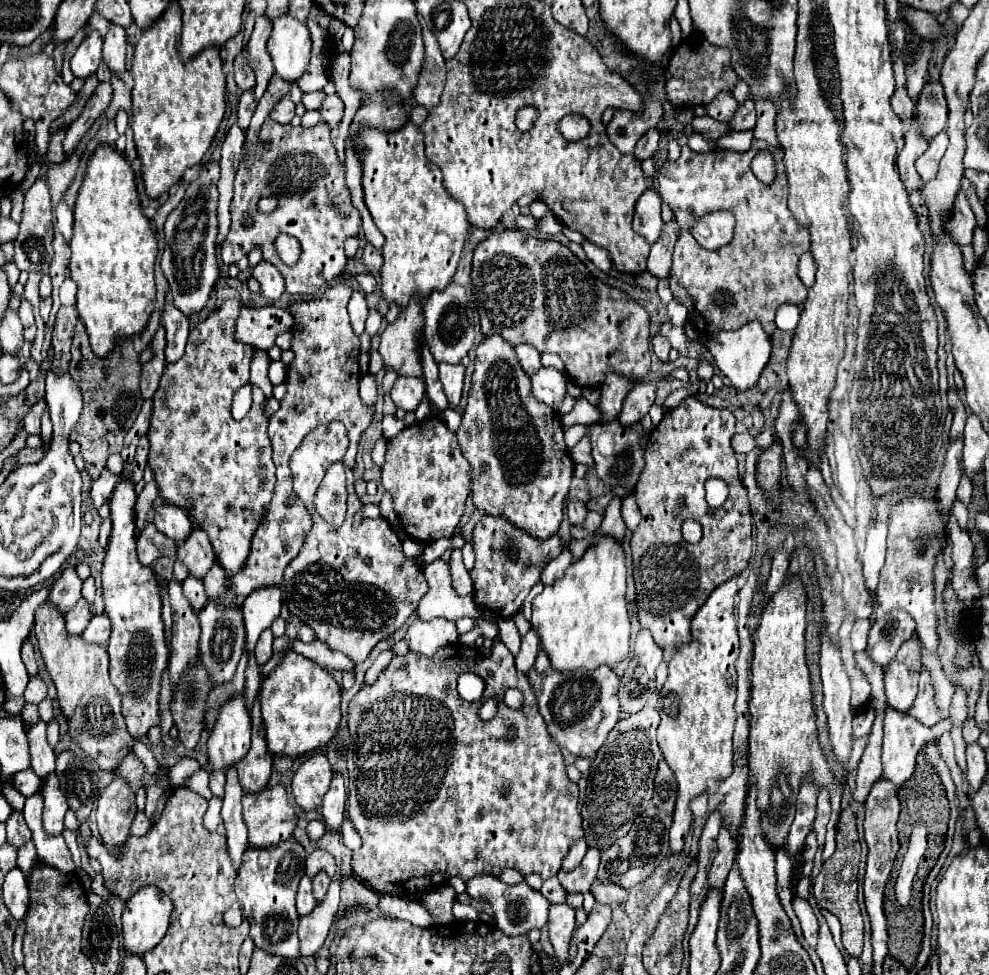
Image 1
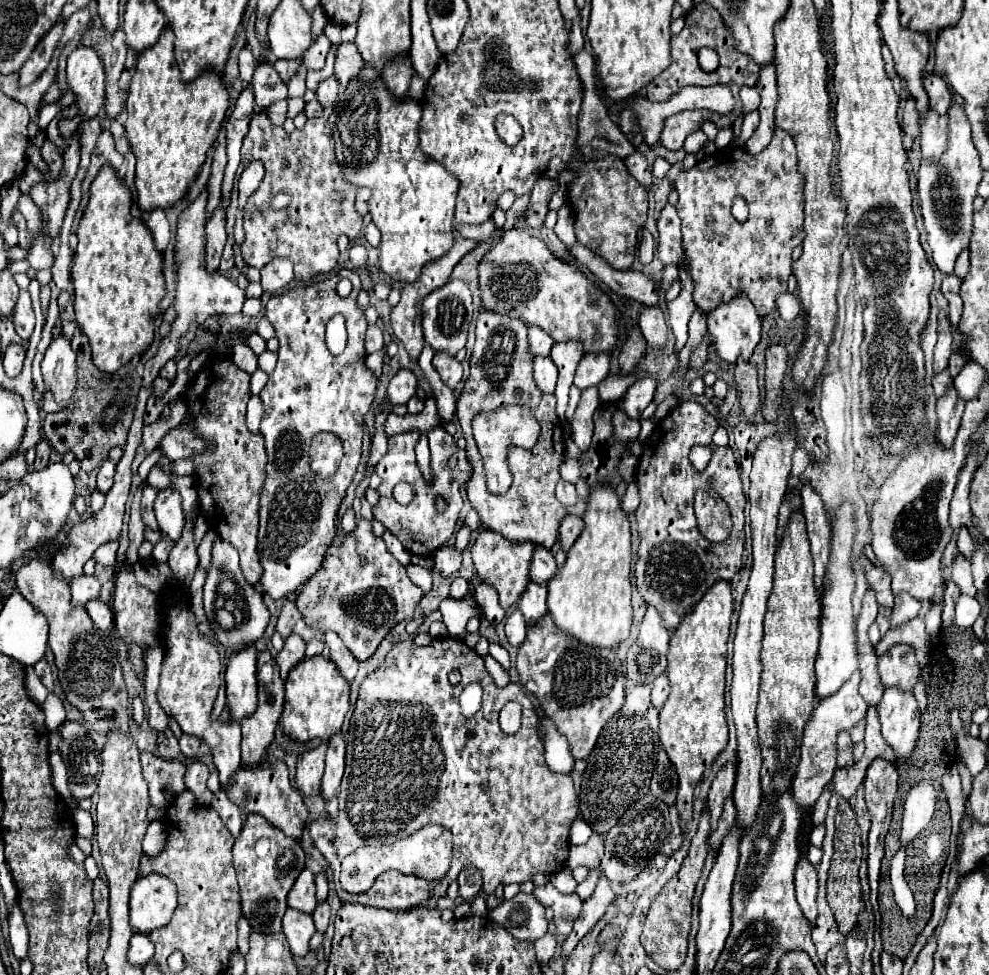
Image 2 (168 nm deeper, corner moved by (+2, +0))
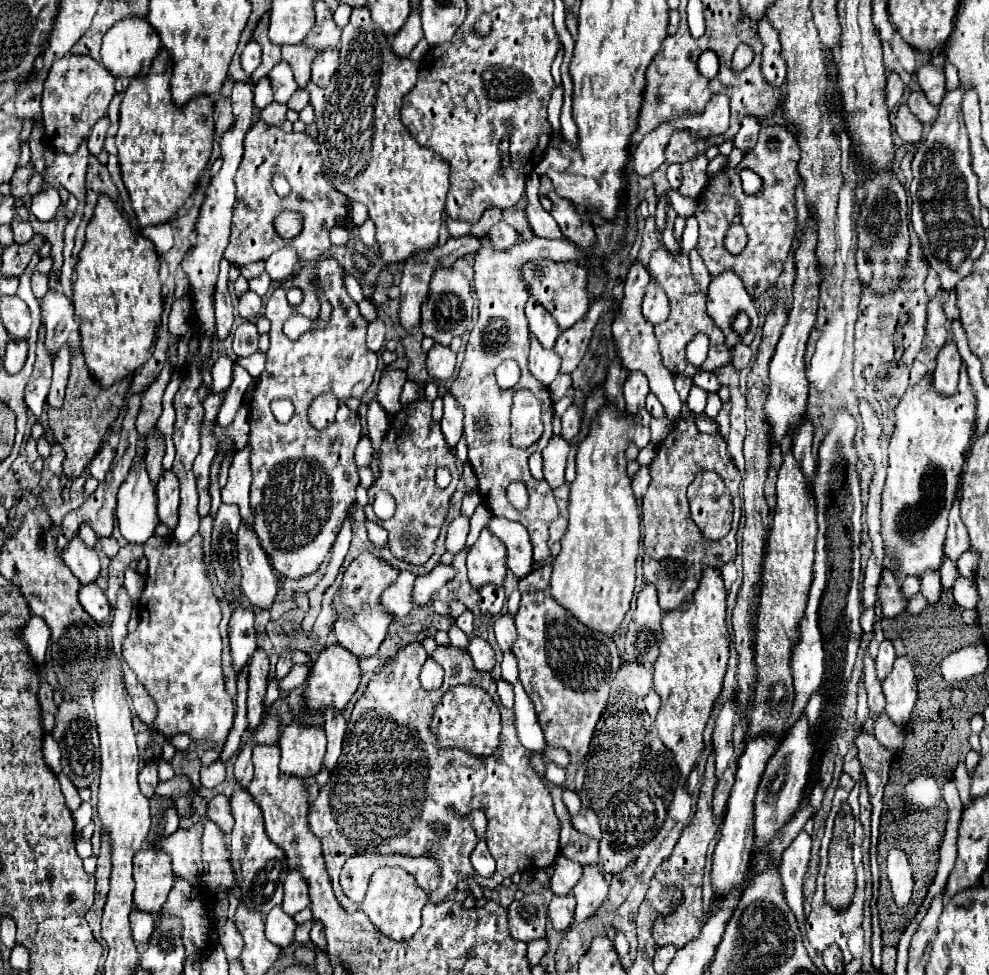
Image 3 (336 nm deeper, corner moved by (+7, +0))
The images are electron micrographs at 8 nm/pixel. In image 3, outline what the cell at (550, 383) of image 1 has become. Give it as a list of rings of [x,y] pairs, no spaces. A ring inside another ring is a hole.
[[[534,335],[530,337],[528,367],[530,367],[530,373],[538,381],[542,381],[544,385],[550,385],[554,381],[554,377],[558,375],[558,371],[560,371],[560,363],[562,363],[562,359],[558,357],[556,351],[544,349]]]

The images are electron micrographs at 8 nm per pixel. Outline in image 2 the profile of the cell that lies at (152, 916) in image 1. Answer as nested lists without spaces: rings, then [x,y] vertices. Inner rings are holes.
[[[151,873],[139,877],[131,889],[129,911],[135,933],[151,933],[169,923],[177,907],[177,891],[167,877]]]

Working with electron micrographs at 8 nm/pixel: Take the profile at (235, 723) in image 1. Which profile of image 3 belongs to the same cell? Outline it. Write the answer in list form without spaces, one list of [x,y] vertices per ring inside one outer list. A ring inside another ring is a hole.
[[[238,605],[228,623],[228,637],[232,647],[234,669],[240,671],[256,651],[256,627],[254,627],[254,609]]]

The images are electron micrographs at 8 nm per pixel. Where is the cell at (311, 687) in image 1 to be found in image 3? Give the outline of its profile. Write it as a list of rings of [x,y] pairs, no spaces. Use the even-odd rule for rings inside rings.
[[[330,645],[326,647],[320,655],[318,661],[314,661],[312,671],[308,675],[308,689],[306,689],[306,705],[308,711],[324,711],[326,707],[336,707],[338,711],[342,711],[348,701],[352,699],[352,695],[356,693],[358,685],[360,685],[360,659],[356,655],[352,655],[350,651],[346,651],[342,645]]]

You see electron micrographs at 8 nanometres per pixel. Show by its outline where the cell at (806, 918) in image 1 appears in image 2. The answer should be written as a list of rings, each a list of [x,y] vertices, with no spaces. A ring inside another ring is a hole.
[[[803,857],[797,863],[797,871],[795,871],[795,891],[797,891],[797,903],[803,911],[803,915],[809,921],[817,919],[817,869],[807,861],[807,857]]]

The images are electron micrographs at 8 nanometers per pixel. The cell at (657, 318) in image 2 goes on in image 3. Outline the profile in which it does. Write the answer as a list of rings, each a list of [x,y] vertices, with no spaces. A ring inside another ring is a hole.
[[[650,277],[650,283],[646,287],[646,295],[642,301],[642,313],[644,313],[646,321],[650,321],[652,325],[658,325],[668,317],[668,311],[670,311],[670,307],[668,307],[668,297],[666,297],[664,289],[660,289],[656,285],[656,281],[652,281],[652,277]]]

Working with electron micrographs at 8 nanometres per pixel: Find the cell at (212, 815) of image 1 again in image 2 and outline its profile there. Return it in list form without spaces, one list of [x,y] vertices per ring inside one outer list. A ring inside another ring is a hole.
[[[219,790],[217,793],[214,793],[211,807],[215,807],[215,811],[219,813],[223,825],[229,829],[229,833],[233,837],[237,837],[241,827],[243,827],[243,815],[237,809],[237,805],[229,799],[224,791]]]

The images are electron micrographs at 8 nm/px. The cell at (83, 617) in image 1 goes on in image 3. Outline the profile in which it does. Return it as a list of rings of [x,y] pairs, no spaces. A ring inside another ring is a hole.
[[[74,537],[62,553],[64,563],[72,569],[72,573],[80,579],[82,585],[94,583],[100,573],[100,557],[96,549],[86,547],[86,543],[80,537]]]

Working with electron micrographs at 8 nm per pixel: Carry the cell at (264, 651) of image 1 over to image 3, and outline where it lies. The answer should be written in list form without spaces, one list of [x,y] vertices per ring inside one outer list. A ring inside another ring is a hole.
[[[256,649],[248,677],[248,729],[256,729],[264,717],[264,695],[268,687],[270,659],[264,649]]]

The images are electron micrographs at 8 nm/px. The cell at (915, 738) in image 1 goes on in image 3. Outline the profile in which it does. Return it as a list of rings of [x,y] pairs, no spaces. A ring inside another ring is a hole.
[[[908,655],[896,657],[892,671],[882,681],[882,687],[886,695],[886,715],[896,727],[906,725],[916,701],[914,661]]]

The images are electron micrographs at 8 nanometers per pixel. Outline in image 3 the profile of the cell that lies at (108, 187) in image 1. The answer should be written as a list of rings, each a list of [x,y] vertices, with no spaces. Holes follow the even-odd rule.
[[[100,195],[92,221],[86,229],[86,241],[80,251],[76,265],[76,283],[74,283],[74,307],[80,319],[80,343],[82,355],[86,359],[88,371],[96,383],[106,389],[116,381],[130,377],[138,367],[142,367],[152,357],[152,345],[156,329],[162,315],[162,283],[158,277],[160,259],[154,251],[152,241],[136,235],[122,213],[116,209],[114,201],[106,195]]]

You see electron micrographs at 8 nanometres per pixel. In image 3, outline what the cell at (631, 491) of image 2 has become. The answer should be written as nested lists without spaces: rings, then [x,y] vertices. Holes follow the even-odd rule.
[[[640,467],[640,471],[634,475],[634,479],[632,479],[632,485],[634,485],[634,495],[636,495],[636,499],[642,499],[642,495],[644,495],[644,491],[648,489],[648,485],[650,485],[650,469],[648,467]]]

